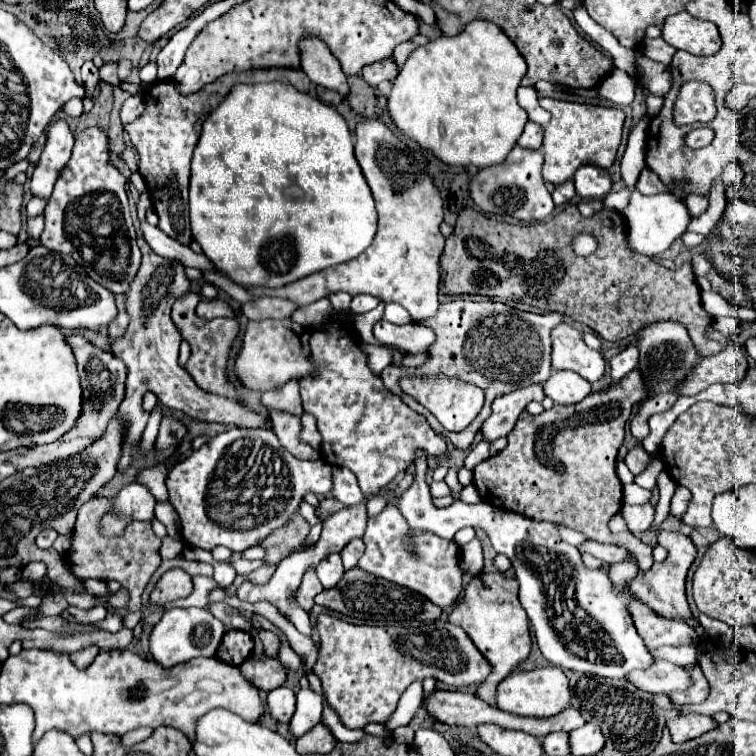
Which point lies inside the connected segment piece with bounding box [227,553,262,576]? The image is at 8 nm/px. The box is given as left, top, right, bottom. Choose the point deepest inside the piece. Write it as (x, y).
(243, 567)

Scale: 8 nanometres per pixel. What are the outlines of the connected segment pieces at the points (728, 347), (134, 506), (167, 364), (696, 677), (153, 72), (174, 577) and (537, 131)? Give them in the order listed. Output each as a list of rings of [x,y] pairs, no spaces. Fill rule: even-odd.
[[[707,327],[707,337],[719,343],[725,343],[723,351],[711,357],[703,357],[689,377],[679,387],[681,395],[697,395],[709,385],[715,383],[737,383],[745,377],[749,363],[747,355],[733,343],[731,337],[723,335],[715,327]]]
[[[141,483],[125,485],[119,495],[115,497],[113,511],[109,511],[103,517],[103,533],[105,535],[117,535],[117,529],[125,527],[125,521],[139,519],[139,521],[151,521],[155,517],[155,495],[149,491],[149,487]]]
[[[141,239],[139,249],[143,253],[141,269],[135,281],[131,283],[131,289],[125,301],[125,311],[131,317],[129,327],[125,329],[121,337],[117,339],[109,337],[111,353],[127,365],[127,393],[117,413],[121,415],[121,423],[125,423],[125,443],[121,449],[121,459],[117,463],[117,473],[125,473],[129,469],[131,459],[133,459],[133,449],[141,441],[146,428],[149,413],[143,410],[142,399],[147,391],[153,391],[159,397],[159,401],[165,403],[167,407],[179,409],[199,421],[231,423],[231,425],[235,423],[239,427],[265,427],[267,425],[257,413],[249,411],[241,403],[225,399],[221,395],[201,391],[195,385],[193,377],[179,365],[181,333],[177,331],[171,319],[171,307],[181,295],[189,293],[189,279],[185,277],[183,265],[179,265],[177,261],[159,257],[151,247],[145,247],[145,239]]]
[[[698,664],[686,666],[685,669],[689,671],[693,685],[685,691],[672,693],[670,699],[675,705],[679,706],[702,703],[709,693],[708,681]]]
[[[149,61],[145,67],[141,67],[141,83],[153,83],[157,81],[157,63]]]
[[[169,569],[155,585],[155,589],[151,593],[151,603],[165,605],[175,599],[187,597],[191,591],[193,591],[191,575],[185,573],[183,569]]]
[[[529,121],[529,123],[525,125],[525,131],[523,131],[523,135],[519,137],[517,145],[525,147],[525,149],[541,149],[541,145],[543,145],[543,127]]]

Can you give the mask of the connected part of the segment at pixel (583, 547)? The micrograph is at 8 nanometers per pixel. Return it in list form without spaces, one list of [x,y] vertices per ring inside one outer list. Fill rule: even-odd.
[[[587,539],[579,545],[579,551],[581,553],[589,553],[601,561],[607,561],[607,563],[619,563],[627,557],[627,549],[625,547],[619,547],[619,545],[611,545],[611,543],[601,543],[601,541],[595,541],[595,539]]]

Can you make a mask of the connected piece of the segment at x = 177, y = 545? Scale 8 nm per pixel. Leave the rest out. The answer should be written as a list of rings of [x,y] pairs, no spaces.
[[[165,537],[159,553],[161,553],[161,559],[173,559],[173,557],[177,557],[181,551],[183,551],[183,543],[181,543],[181,541],[175,541],[175,539],[171,539],[171,537]]]

